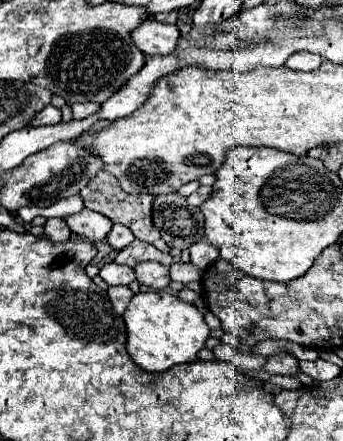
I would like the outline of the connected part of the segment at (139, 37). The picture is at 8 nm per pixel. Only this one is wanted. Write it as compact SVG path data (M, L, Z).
M149 17L133 31L131 37L137 43L137 47L147 57L151 57L151 55L171 55L181 35L177 25L157 23L153 17Z

